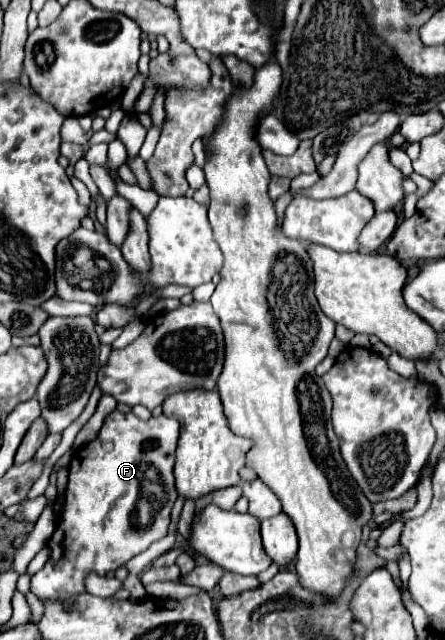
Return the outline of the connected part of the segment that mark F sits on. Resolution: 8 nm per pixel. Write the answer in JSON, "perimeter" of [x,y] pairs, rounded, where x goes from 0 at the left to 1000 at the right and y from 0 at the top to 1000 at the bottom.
{"perimeter":[[[267,641],[236,653],[236,663],[213,688],[164,706],[155,725],[155,756],[146,766],[146,788],[133,819],[115,838],[115,869],[92,894],[70,903],[70,925],[88,938],[133,938],[155,953],[169,931],[191,928],[191,903],[213,894],[236,900],[285,881],[299,869],[326,863],[344,847],[375,838],[384,794],[398,781],[389,756],[389,725],[402,688],[402,663],[389,653],[357,650],[312,656],[299,644],[276,647]]]}

